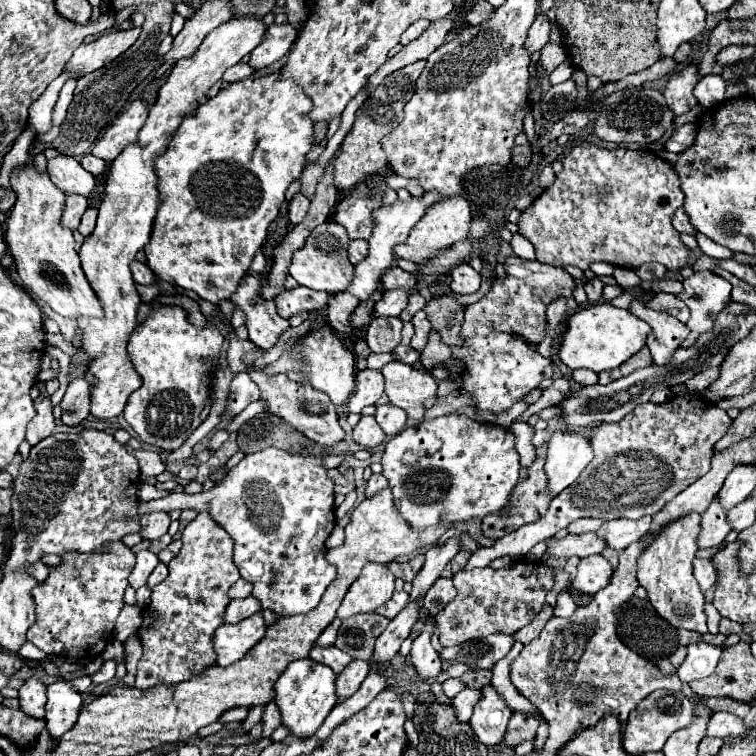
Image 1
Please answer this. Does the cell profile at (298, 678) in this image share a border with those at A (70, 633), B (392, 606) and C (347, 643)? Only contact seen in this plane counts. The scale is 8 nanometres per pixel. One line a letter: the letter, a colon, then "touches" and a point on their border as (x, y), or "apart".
A: apart
B: apart
C: apart

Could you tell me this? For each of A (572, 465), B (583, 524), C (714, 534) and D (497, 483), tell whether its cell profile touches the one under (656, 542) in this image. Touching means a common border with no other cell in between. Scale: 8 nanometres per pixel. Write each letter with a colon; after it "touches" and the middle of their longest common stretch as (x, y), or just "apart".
A: apart
B: apart
C: touches (698, 533)
D: apart

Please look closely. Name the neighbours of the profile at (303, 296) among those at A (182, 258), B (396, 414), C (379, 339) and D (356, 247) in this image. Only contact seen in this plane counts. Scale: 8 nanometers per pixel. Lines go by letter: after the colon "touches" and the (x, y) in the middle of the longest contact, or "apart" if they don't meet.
A: apart
B: apart
C: apart
D: apart

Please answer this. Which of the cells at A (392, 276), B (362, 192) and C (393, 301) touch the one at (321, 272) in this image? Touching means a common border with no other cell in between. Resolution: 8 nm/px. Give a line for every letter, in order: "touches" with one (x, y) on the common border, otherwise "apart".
A: apart
B: touches (342, 226)
C: apart

